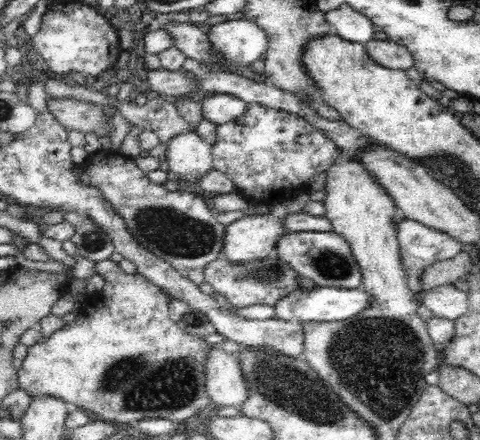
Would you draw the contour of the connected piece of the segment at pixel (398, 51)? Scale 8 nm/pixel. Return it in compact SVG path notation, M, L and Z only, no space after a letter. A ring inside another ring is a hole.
M372 38L364 45L368 55L382 67L396 70L407 70L413 66L413 55L400 43L392 40Z

